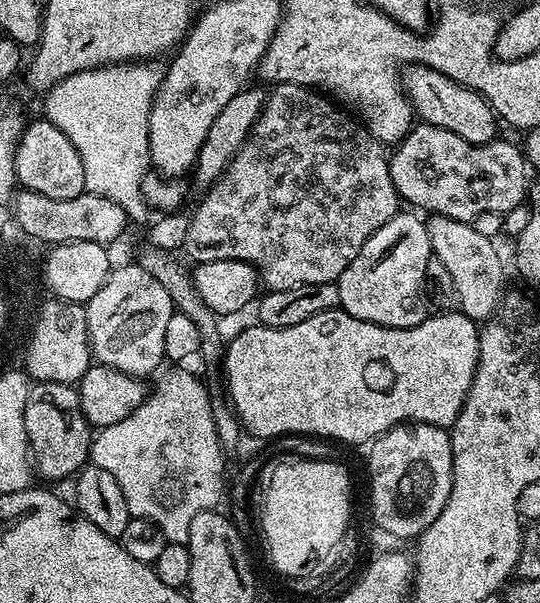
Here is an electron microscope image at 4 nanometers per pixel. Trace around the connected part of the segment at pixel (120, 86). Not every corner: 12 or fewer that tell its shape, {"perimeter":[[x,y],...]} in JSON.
{"perimeter":[[151,62],[78,72],[43,104],[87,191],[149,212]]}

